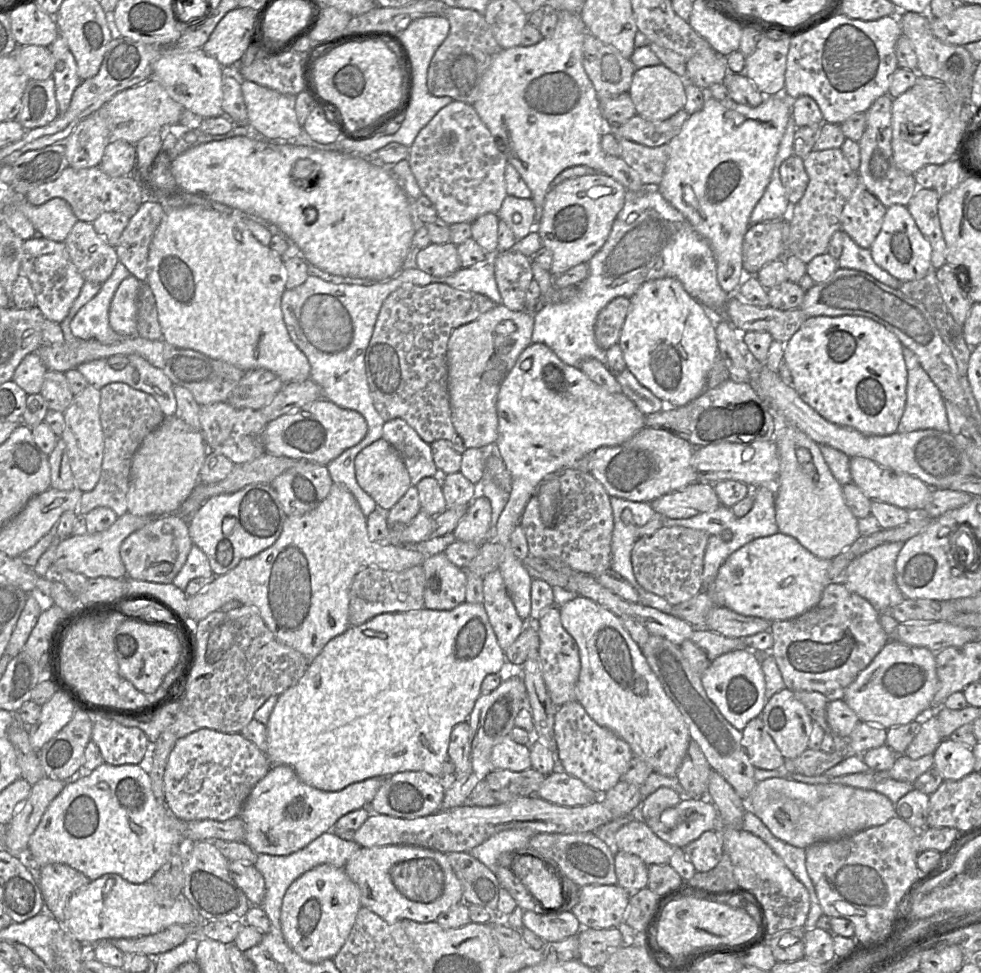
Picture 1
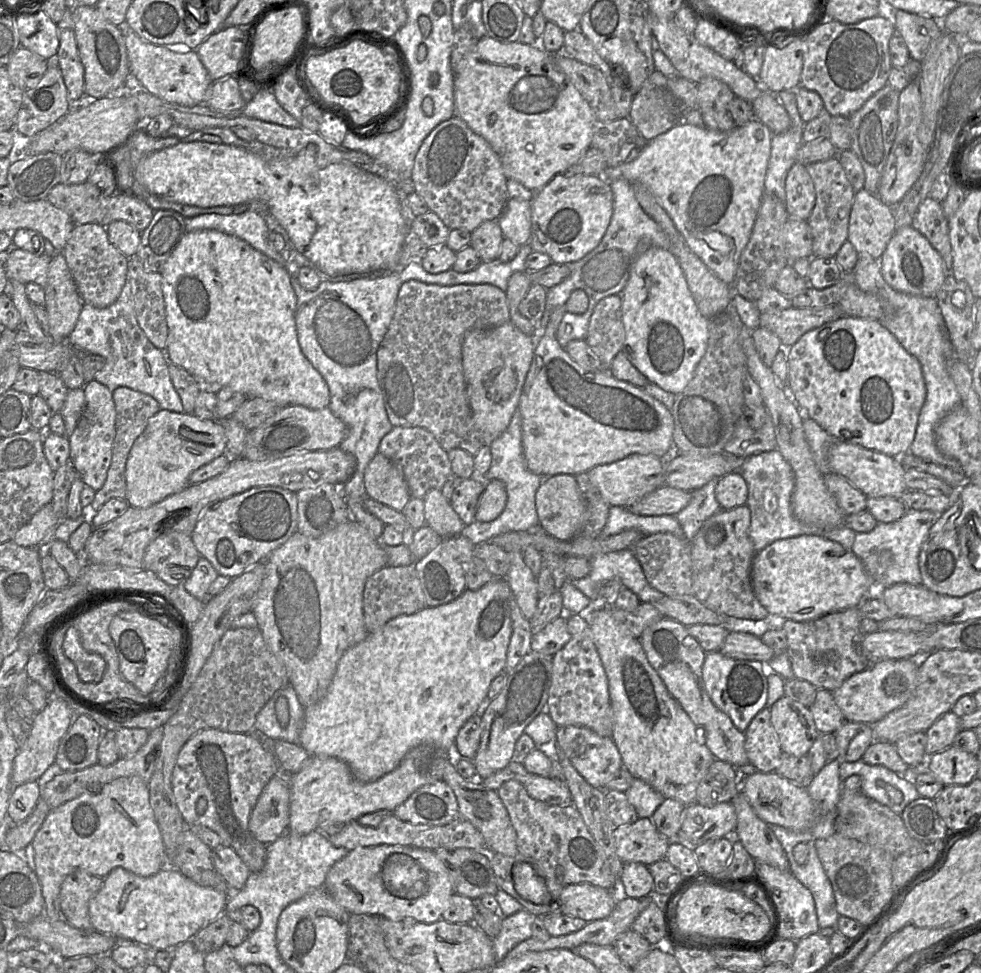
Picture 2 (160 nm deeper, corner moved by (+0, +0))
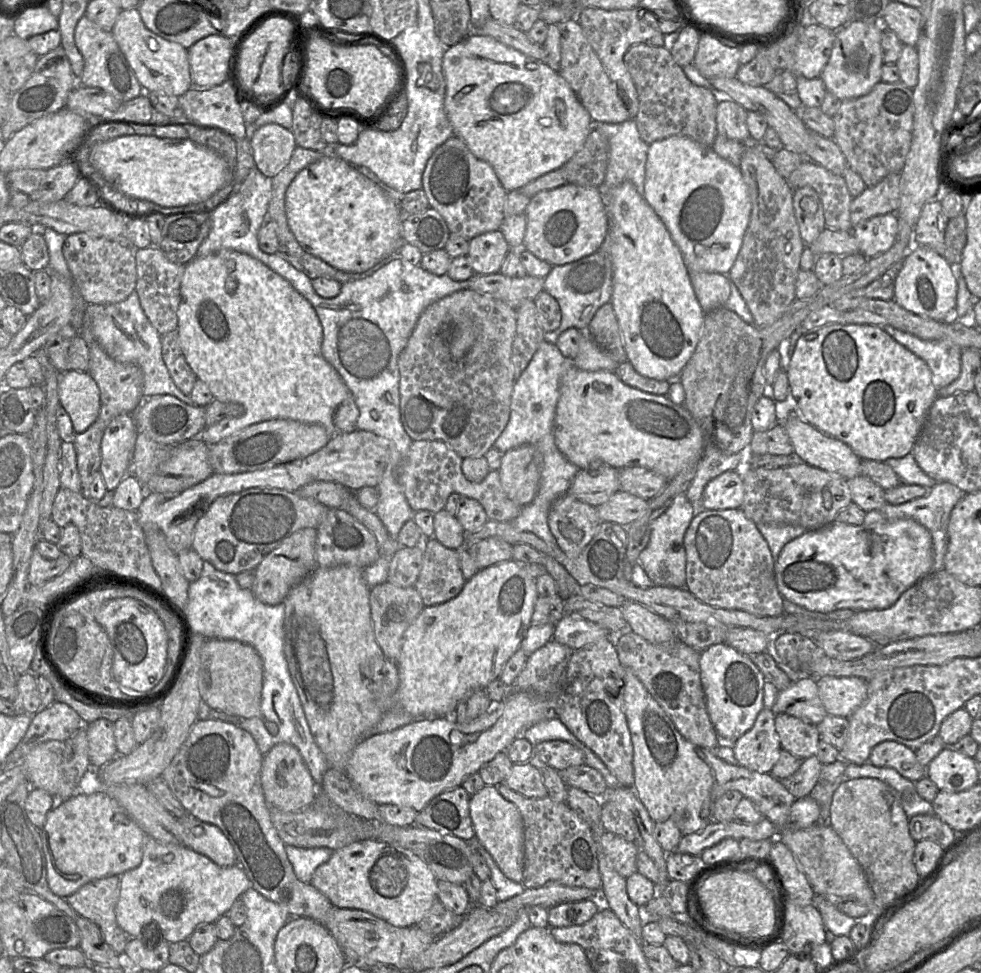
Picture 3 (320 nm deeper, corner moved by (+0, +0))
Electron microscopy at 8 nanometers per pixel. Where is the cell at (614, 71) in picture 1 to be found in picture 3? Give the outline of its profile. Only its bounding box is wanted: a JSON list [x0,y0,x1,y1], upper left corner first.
[557,19,631,124]

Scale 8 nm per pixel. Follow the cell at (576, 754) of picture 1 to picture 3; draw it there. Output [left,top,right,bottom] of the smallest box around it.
[530,740,586,772]

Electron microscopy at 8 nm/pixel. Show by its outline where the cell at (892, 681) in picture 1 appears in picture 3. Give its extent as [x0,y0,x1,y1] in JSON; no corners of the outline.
[816,677,867,719]

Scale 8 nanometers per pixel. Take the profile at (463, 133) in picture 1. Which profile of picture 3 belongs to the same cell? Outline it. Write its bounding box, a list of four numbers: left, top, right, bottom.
[422,134,507,240]

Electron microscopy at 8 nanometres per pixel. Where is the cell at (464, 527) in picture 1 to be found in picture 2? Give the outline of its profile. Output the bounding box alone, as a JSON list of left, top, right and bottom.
[475,480,506,522]

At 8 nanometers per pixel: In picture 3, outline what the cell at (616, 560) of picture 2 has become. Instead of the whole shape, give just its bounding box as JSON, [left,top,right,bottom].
[631,494,695,588]

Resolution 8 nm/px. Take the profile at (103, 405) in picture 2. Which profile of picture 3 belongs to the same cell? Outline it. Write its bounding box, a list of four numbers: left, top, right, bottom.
[100,414,137,491]

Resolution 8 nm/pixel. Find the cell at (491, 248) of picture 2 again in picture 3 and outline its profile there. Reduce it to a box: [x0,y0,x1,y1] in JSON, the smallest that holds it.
[466,230,510,275]

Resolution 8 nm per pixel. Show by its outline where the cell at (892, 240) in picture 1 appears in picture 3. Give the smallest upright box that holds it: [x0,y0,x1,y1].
[894,245,957,321]

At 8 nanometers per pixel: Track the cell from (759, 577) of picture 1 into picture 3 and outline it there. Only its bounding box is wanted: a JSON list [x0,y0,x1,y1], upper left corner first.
[775,520,932,611]

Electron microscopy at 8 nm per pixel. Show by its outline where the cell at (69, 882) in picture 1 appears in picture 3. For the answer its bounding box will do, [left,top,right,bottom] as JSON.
[66,876,129,955]

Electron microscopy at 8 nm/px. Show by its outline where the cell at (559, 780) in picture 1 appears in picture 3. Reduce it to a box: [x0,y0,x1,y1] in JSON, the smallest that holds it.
[505,763,548,799]

